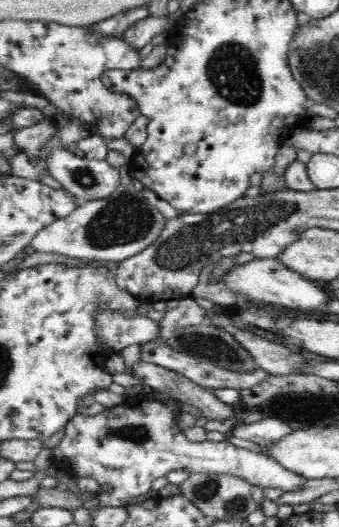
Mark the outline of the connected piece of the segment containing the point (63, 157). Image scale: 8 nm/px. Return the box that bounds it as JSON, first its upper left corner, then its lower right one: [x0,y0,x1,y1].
[46,149,120,201]

